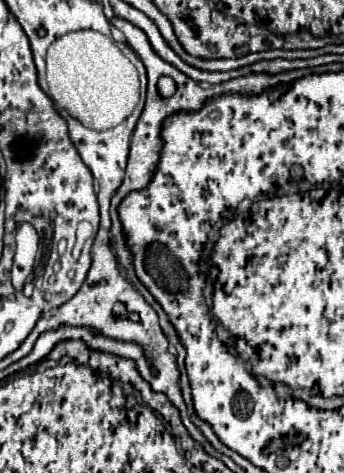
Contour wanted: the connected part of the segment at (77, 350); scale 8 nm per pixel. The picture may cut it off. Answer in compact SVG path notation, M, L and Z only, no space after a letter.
M65 340L61 342L61 350L69 350L69 358L81 358L81 362L85 362L85 358L89 358L89 350L85 350L85 342L81 340Z

